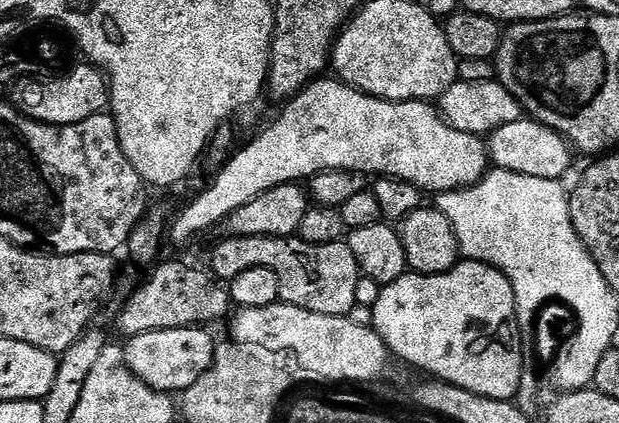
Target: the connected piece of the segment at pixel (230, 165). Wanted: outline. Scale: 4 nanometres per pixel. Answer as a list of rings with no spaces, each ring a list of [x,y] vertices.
[[[332,78],[314,81],[284,104],[281,116],[266,131],[261,131],[242,151],[234,150],[226,158],[221,171],[206,191],[201,191],[181,211],[181,216],[171,223],[171,239],[177,243],[189,243],[196,235],[209,231],[213,226],[224,224],[235,209],[247,205],[259,193],[275,189],[284,183],[308,181],[318,171],[343,169],[356,171],[370,177],[389,175],[415,185],[422,193],[460,191],[463,187],[474,187],[485,178],[491,167],[487,143],[482,136],[463,133],[441,118],[438,108],[429,101],[407,101],[392,103],[364,95],[347,84]]]

